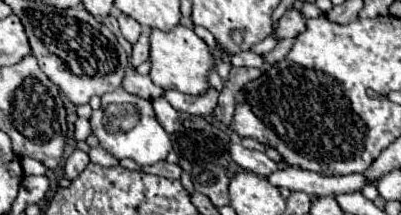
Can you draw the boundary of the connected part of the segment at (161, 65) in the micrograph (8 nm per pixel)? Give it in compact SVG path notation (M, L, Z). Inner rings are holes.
M176 25L172 31L150 31L150 77L162 89L176 89L180 93L202 95L208 91L208 73L214 69L214 57L210 55L210 47L188 27Z

